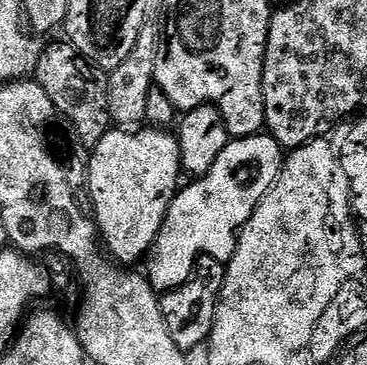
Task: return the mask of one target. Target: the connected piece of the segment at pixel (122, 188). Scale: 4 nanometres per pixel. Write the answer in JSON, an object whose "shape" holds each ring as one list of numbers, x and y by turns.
{"shape":[[151,126,136,131,110,130,91,149,86,160,90,211,99,239,117,265,135,265,135,260,143,261,152,251,168,208,181,187,180,176,179,142,168,130]]}

